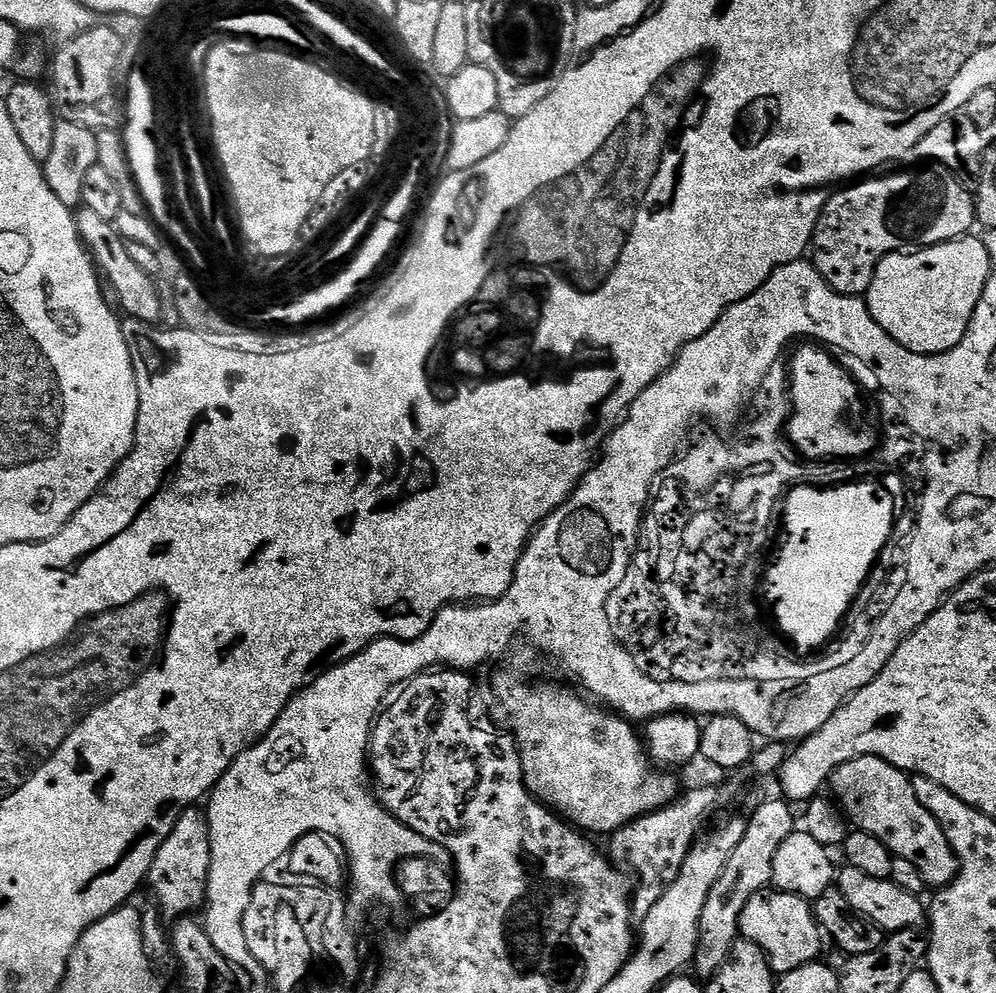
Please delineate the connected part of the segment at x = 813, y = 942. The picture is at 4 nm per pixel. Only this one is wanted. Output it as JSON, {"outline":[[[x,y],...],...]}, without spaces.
{"outline":[[[779,890],[759,892],[750,898],[750,902],[746,902],[746,910],[742,910],[740,915],[740,936],[764,951],[768,965],[776,974],[817,963],[825,944],[813,905],[798,894]]]}

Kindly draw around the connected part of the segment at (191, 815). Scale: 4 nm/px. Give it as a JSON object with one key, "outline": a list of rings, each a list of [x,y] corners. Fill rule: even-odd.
{"outline":[[[193,806],[180,815],[174,822],[174,830],[162,842],[158,854],[148,871],[147,883],[152,884],[156,895],[155,903],[172,918],[192,914],[196,907],[205,903],[208,894],[208,871],[212,861],[212,843],[210,842],[210,822],[203,807]],[[184,912],[184,913],[183,913]]]}

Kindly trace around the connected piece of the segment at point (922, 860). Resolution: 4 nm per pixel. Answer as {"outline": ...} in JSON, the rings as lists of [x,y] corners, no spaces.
{"outline":[[[877,756],[869,757],[868,764],[871,776],[862,776],[861,759],[836,768],[830,777],[835,803],[852,824],[856,823],[853,825],[859,831],[874,834],[882,846],[892,851],[895,859],[911,862],[918,869],[918,874],[922,874],[925,885],[932,887],[933,884],[936,890],[948,887],[958,871],[956,855],[930,810],[918,802],[909,773],[890,766]]]}

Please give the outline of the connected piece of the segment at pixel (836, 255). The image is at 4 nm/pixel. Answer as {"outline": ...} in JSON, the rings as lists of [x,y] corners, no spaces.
{"outline":[[[928,162],[925,165],[925,168],[904,168],[901,172],[885,171],[871,178],[861,179],[840,190],[845,192],[837,191],[837,196],[833,195],[829,199],[812,235],[810,262],[838,294],[863,297],[874,278],[878,262],[891,252],[899,252],[901,249],[919,250],[935,244],[945,244],[947,240],[959,240],[973,231],[972,224],[974,228],[977,223],[973,193],[967,192],[952,177],[951,167],[940,162]]]}

